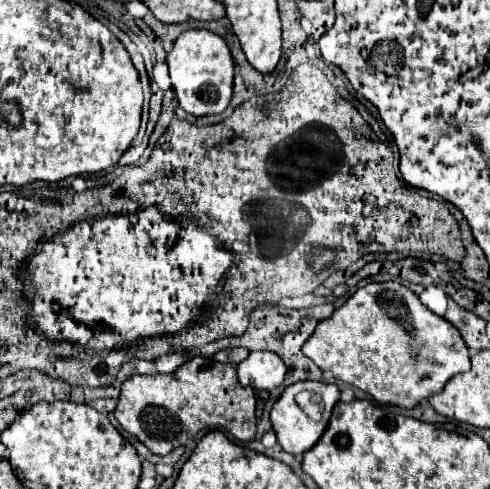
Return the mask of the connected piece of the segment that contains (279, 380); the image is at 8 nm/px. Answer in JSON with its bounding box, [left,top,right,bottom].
[237,352,287,390]

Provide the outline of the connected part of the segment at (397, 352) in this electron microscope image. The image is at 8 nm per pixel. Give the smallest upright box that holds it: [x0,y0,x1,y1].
[303,282,471,408]

